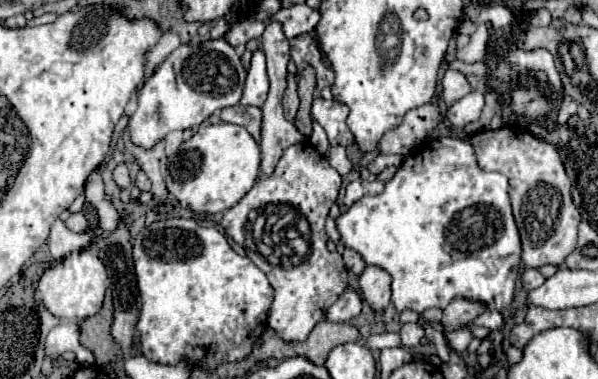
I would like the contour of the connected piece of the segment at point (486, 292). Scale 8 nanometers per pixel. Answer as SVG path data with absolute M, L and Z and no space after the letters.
M436 138L428 144L418 146L408 158L404 158L402 166L398 168L398 172L394 174L394 178L390 182L386 182L384 192L378 196L366 196L360 198L356 204L352 204L352 208L342 214L336 220L336 228L342 236L344 246L356 250L362 254L362 258L366 260L366 264L374 264L374 266L382 266L390 276L392 276L392 302L396 306L398 312L402 310L416 310L416 312L424 312L428 308L446 308L446 302L450 302L450 298L474 298L480 302L486 302L486 306L490 310L502 310L504 306L508 306L514 298L514 284L516 278L520 274L520 238L518 238L518 228L512 216L512 208L510 208L510 196L508 196L508 180L498 174L498 172L484 172L478 162L476 162L476 154L474 148L466 142L466 140L458 140L458 138Z

